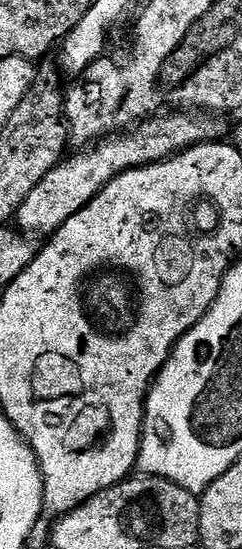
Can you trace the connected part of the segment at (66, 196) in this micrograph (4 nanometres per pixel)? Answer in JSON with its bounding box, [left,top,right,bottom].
[16,113,226,237]

